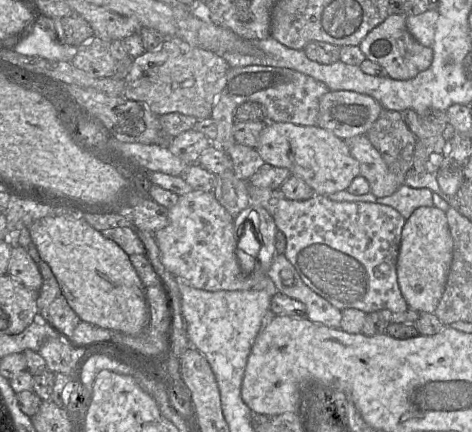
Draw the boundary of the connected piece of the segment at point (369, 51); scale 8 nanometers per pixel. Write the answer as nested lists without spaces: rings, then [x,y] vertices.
[[[390,14],[385,21],[372,29],[359,44],[360,50],[370,60],[379,64],[387,72],[387,77],[395,80],[410,80],[427,70],[433,61],[433,49],[420,44],[408,31],[407,16]]]

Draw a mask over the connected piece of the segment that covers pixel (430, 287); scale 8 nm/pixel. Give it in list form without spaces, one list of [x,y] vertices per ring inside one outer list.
[[[419,207],[406,220],[397,259],[397,279],[410,309],[434,313],[444,293],[453,259],[453,239],[446,213],[441,209]]]

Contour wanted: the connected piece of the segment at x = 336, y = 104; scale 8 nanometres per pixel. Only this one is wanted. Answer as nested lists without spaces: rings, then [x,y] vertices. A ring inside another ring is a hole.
[[[329,90],[319,101],[317,125],[347,140],[367,135],[382,111],[381,104],[369,95]]]

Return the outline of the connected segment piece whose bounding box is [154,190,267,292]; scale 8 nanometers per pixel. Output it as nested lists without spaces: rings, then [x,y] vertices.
[[[191,191],[179,196],[178,202],[169,209],[168,225],[155,234],[155,240],[160,250],[161,262],[165,268],[178,280],[191,287],[205,291],[247,291],[259,283],[267,274],[260,274],[258,267],[253,273],[244,276],[241,272],[235,253],[234,218],[216,200],[213,192]]]

